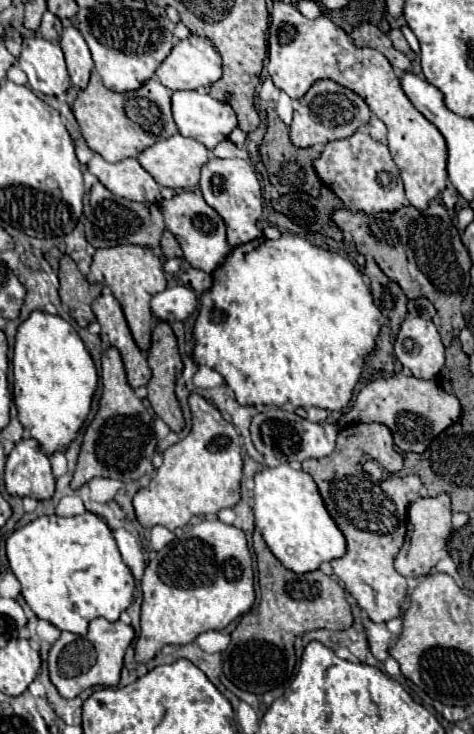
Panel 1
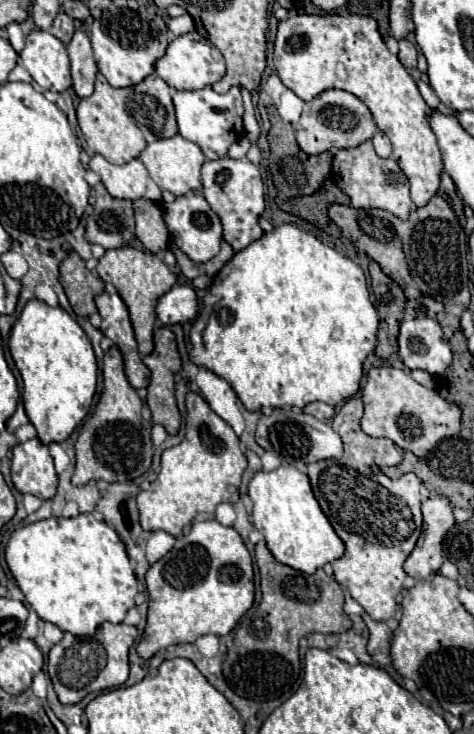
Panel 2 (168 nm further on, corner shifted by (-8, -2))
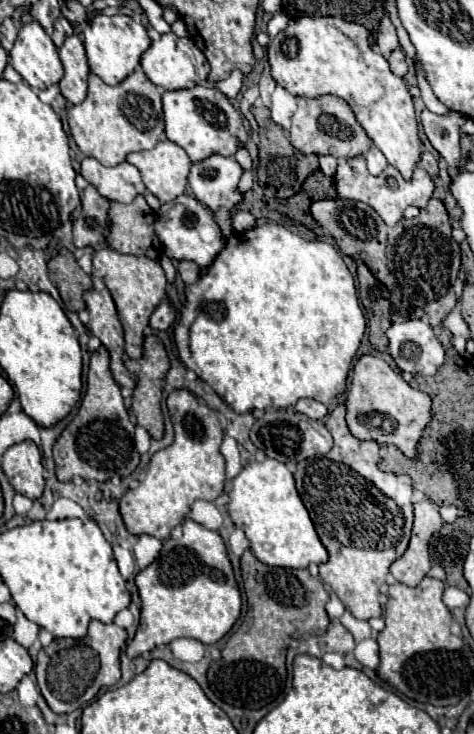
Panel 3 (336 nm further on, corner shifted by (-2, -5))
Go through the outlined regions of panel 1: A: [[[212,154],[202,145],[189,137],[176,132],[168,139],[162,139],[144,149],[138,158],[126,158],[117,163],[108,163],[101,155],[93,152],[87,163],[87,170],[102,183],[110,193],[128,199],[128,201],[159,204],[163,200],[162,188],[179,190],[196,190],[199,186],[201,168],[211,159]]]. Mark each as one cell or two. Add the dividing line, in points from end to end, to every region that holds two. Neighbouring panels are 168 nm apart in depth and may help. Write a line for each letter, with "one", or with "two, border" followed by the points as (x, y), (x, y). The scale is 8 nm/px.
A: two, border (137, 158), (137, 162), (162, 187)

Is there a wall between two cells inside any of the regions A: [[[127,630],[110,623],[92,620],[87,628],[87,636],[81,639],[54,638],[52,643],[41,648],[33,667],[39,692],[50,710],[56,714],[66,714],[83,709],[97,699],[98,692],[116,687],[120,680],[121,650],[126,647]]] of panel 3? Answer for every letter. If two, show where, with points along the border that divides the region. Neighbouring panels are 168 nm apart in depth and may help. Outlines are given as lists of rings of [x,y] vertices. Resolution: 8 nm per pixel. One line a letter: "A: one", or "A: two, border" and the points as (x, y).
A: one

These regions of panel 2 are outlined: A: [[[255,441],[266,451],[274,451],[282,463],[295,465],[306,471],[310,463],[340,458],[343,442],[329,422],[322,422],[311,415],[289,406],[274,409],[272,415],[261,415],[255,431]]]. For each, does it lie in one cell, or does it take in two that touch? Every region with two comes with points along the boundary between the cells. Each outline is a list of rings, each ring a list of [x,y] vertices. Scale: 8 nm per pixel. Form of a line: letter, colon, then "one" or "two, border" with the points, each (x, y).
A: one

